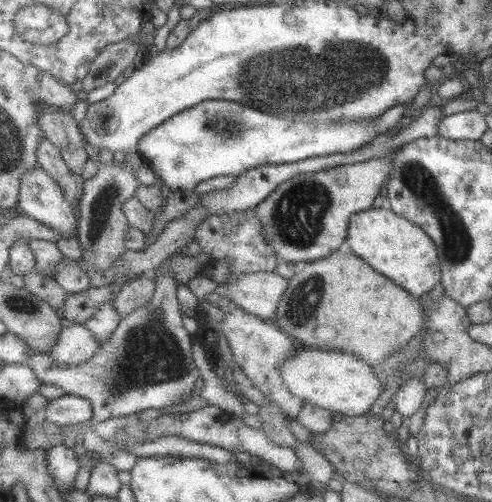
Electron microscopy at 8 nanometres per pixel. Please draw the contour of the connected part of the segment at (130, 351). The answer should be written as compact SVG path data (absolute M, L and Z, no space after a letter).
M171 275L156 278L157 289L152 300L139 307L120 323L118 330L106 340L97 354L89 362L80 365L60 366L50 354L32 350L29 366L44 384L61 388L65 394L76 395L90 401L94 408L91 424L98 424L111 417L133 417L144 409L166 409L176 404L184 404L191 397L194 383L200 379L201 371L194 359L194 335L184 329L184 315L178 301L180 282Z

